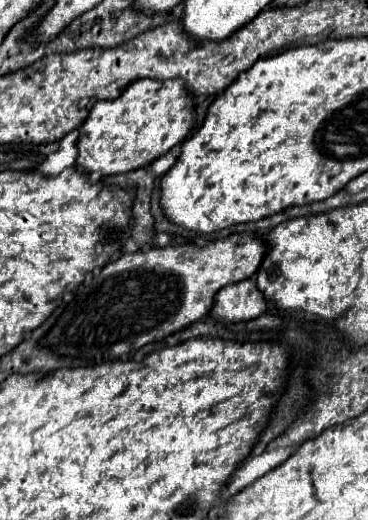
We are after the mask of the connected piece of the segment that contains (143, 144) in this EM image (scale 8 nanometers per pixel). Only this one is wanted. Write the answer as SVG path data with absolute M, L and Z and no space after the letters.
M137 80L133 82L119 98L115 100L101 100L93 106L89 112L87 120L79 128L79 138L77 138L77 162L75 168L91 174L91 172L101 172L101 176L115 176L115 174L125 174L137 168L143 168L157 160L159 156L167 154L173 146L181 144L189 130L195 126L193 122L193 98L187 94L185 84L181 80Z

